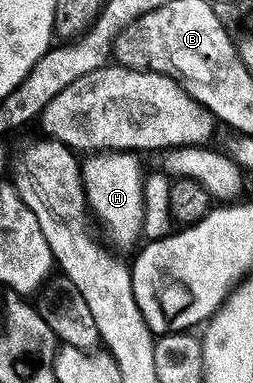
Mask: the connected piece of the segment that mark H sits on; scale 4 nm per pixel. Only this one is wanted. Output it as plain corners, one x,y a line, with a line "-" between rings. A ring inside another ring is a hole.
95,152
84,157
81,162
83,191
87,193
90,213
94,217
95,214
99,217
99,222
107,233
106,241
120,251
129,249
143,234
145,170
139,167
139,162
135,158
138,157
131,152
-
111,170
119,171
111,174

